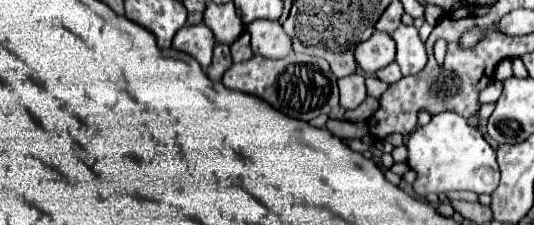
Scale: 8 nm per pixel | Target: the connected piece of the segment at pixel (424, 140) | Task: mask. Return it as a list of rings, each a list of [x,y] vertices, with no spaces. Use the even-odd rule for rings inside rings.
[[[455,112],[437,114],[427,126],[419,126],[409,136],[407,150],[407,164],[417,172],[417,180],[413,184],[417,196],[427,196],[429,192],[447,194],[451,190],[493,194],[493,190],[499,186],[499,166],[495,160],[495,150],[487,144],[477,128],[469,126],[467,120]]]

